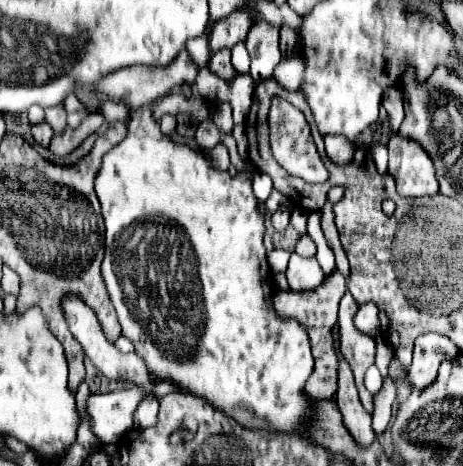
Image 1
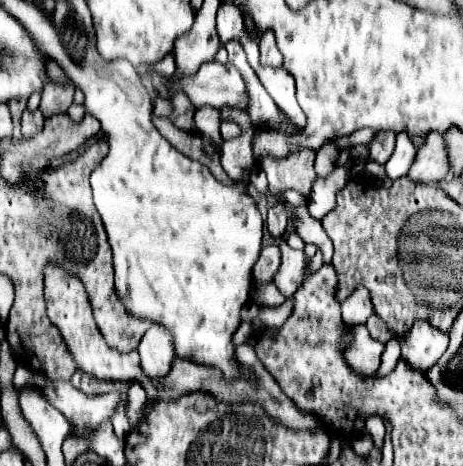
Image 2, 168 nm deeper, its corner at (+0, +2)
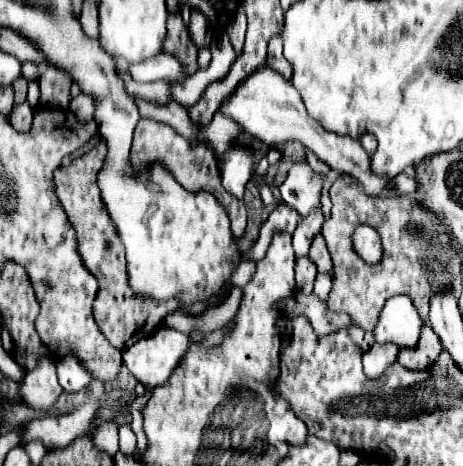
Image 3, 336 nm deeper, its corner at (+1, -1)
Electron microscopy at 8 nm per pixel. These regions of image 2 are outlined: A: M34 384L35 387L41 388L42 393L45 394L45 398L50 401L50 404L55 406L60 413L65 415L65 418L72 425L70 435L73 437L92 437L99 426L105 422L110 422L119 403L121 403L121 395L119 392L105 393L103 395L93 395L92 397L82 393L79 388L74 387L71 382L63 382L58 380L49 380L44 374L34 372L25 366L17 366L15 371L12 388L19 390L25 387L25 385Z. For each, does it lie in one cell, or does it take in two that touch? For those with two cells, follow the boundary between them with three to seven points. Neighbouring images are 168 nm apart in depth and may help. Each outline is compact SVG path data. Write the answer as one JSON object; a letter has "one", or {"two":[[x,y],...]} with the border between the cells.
{"A":"one"}

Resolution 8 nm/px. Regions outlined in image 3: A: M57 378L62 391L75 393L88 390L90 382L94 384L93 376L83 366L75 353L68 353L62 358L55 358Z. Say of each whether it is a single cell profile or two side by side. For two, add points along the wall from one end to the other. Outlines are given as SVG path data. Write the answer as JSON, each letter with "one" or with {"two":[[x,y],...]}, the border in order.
{"A":"one"}

